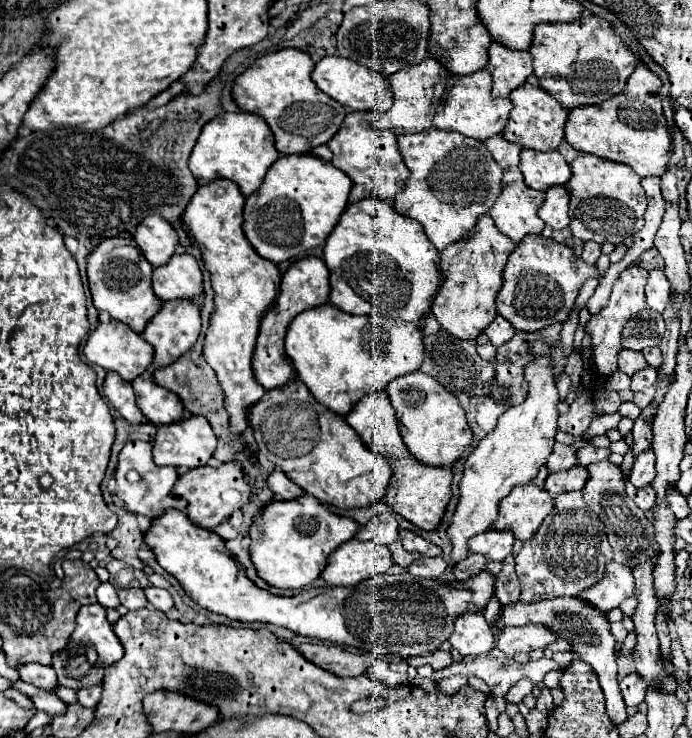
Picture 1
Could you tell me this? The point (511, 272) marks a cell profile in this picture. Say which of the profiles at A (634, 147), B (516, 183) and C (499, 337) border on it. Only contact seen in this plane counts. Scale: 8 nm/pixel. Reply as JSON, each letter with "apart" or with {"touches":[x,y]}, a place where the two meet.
{"A":"apart","B":{"touches":[528,234]},"C":{"touches":[507,321]}}

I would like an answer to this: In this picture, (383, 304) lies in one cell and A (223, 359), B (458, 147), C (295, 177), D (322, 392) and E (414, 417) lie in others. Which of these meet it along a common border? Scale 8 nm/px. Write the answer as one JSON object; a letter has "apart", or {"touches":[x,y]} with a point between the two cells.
{"A":"apart","B":{"touches":[418,222]},"C":{"touches":[335,224]},"D":{"touches":[371,314]},"E":"apart"}

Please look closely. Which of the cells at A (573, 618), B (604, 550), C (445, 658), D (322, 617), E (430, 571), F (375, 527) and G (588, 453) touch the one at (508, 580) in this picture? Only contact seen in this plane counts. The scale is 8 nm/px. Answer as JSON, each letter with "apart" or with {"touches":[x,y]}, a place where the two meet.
{"A":{"touches":[512,603]},"B":{"touches":[518,578]},"C":"apart","D":{"touches":[494,586]},"E":"apart","F":"apart","G":"apart"}

